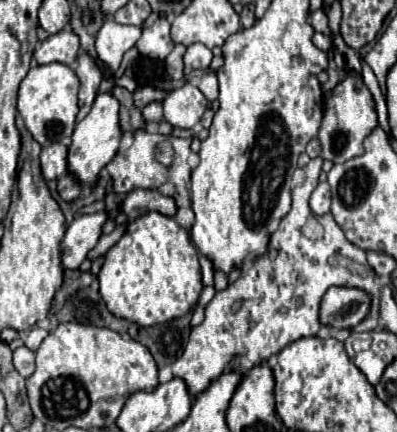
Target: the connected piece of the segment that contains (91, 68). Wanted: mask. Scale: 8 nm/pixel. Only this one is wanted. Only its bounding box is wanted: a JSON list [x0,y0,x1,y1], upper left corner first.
[76,52,102,120]

